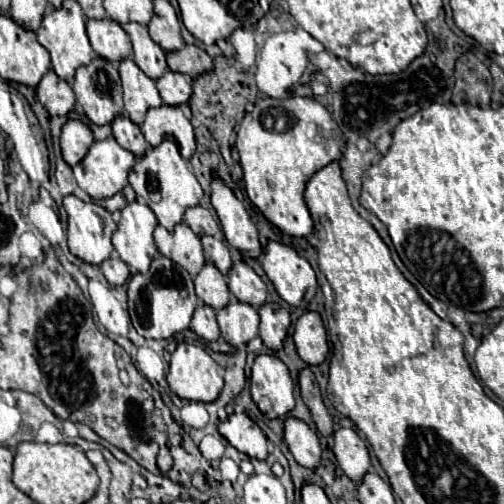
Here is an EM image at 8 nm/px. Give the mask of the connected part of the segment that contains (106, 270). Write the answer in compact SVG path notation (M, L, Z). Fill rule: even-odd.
M113 254L111 258L107 258L99 268L101 268L103 276L107 278L107 282L109 282L113 288L115 288L115 286L123 286L123 284L129 280L129 276L131 276L129 266L127 266L117 254Z

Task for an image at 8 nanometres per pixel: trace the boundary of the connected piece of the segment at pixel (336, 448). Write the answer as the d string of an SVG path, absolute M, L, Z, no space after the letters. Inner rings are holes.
M341 428L333 434L333 452L337 464L355 484L361 484L365 472L371 470L369 450L355 430Z

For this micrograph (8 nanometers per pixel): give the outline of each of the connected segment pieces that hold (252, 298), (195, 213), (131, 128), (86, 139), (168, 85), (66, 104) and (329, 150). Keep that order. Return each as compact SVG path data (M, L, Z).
M243 260L235 262L233 268L229 270L227 286L229 286L231 294L237 300L241 300L243 304L253 304L255 308L259 308L261 304L267 302L265 282Z
M193 206L185 212L185 222L189 224L189 228L197 234L197 236L217 236L219 224L213 220L211 212L207 208L201 206Z
M121 116L121 118L115 118L113 124L113 136L115 140L129 152L133 152L135 156L143 156L145 150L147 150L147 142L141 134L141 128L137 124L133 124L127 116Z
M69 120L63 126L61 132L61 156L69 166L77 166L83 158L89 146L93 144L93 134L87 124L81 120Z
M167 70L165 76L161 76L157 82L157 90L163 98L165 104L173 104L173 106L181 106L191 98L191 84L185 80L183 74L171 72Z
M49 70L39 86L37 86L37 98L49 112L49 116L67 116L75 106L75 94L71 86L61 80L53 70Z
M291 96L287 100L273 100L273 98L261 98L255 102L253 110L245 114L237 138L235 148L239 152L239 164L243 168L243 184L247 198L263 212L263 216L275 224L283 234L287 236L307 236L313 232L313 220L303 200L303 190L307 180L327 166L333 160L339 160L343 150L343 134L339 132L335 120L327 112L325 106L321 106L315 98L299 98Z

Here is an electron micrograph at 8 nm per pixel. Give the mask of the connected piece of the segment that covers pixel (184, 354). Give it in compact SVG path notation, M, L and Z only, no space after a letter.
M179 344L171 356L167 382L183 400L213 402L223 388L223 370L203 348Z

